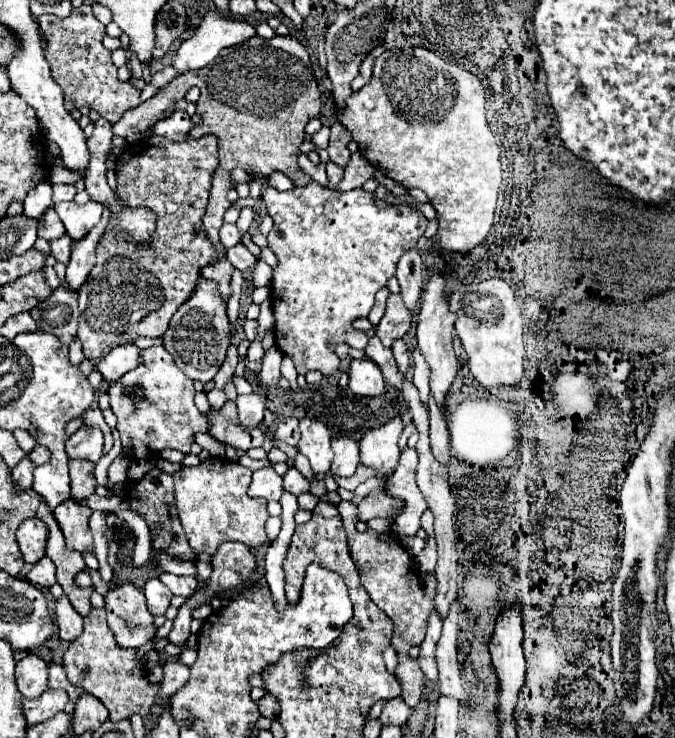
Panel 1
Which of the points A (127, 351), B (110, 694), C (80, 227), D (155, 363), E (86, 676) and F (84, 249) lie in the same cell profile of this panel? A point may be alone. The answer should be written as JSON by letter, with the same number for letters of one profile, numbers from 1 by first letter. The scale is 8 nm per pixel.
{"A":1,"B":2,"C":3,"D":4,"E":2,"F":5}

